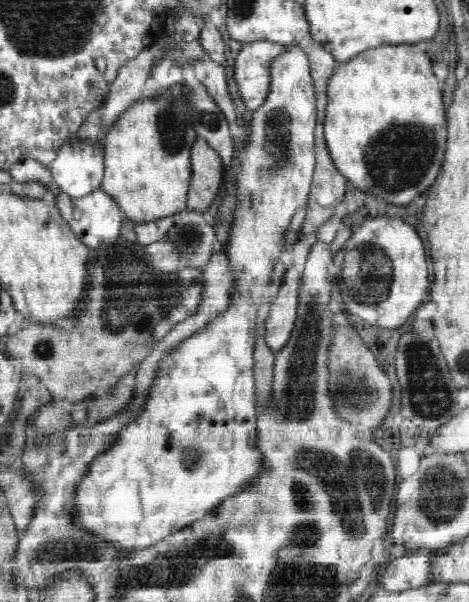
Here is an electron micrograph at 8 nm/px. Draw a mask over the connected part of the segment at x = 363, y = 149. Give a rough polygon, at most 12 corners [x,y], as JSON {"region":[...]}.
{"region":[[374,47],[328,79],[334,166],[426,195],[447,129],[430,56]]}

